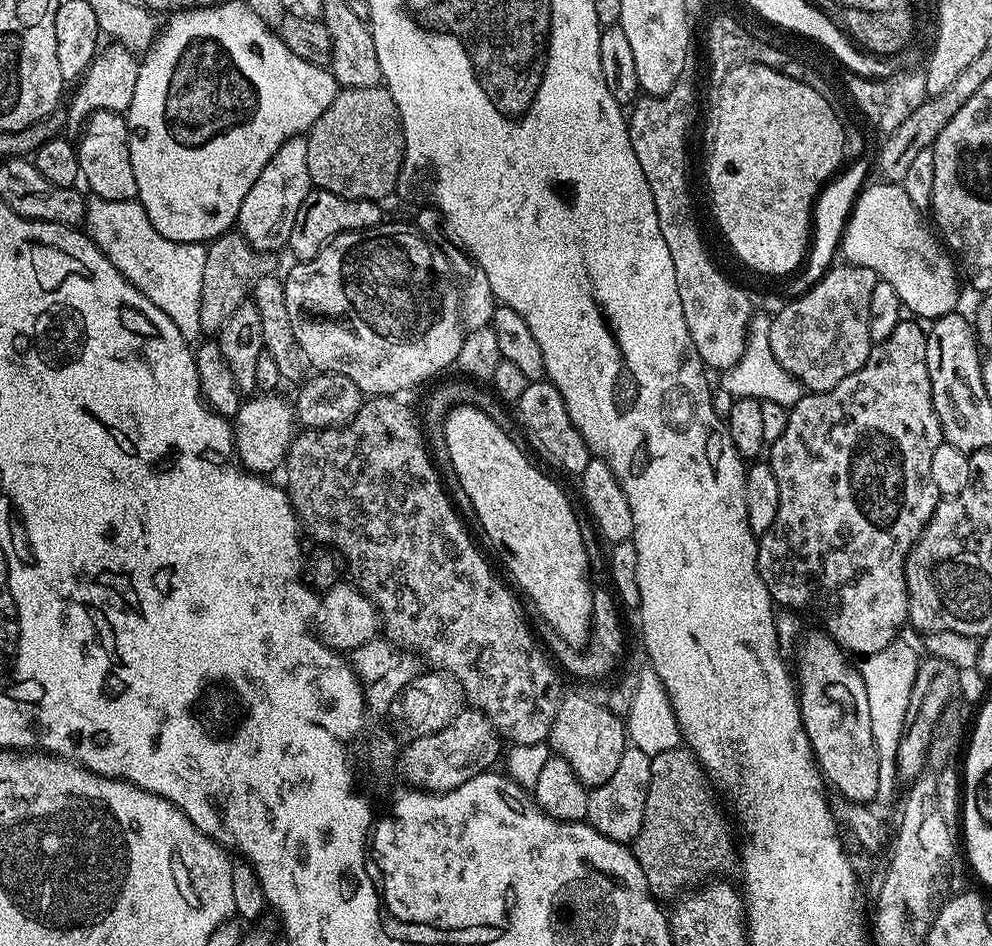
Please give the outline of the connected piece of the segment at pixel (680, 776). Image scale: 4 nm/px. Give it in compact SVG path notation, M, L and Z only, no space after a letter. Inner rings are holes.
M681 746L651 759L649 793L634 851L652 895L665 902L703 881L708 871L722 871L728 860L737 859L738 848L733 833L732 836L728 833L729 817L721 801L710 791L708 775L694 753Z

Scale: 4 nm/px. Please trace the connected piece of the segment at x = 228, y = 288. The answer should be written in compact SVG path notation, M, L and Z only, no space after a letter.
M229 230L222 236L216 237L207 245L208 253L206 254L206 267L202 273L202 326L201 333L216 334L234 314L234 310L240 304L245 303L247 294L250 292L249 282L261 280L264 276L271 276L277 271L277 257L270 252L259 252L257 248L252 247L246 238L240 235L239 231Z

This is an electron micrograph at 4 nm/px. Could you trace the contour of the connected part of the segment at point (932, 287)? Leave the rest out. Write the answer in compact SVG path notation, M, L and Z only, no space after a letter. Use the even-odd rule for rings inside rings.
M869 183L856 197L856 202L844 228L844 234L840 239L839 251L842 256L844 254L843 259L849 265L857 268L874 270L879 279L888 280L890 286L894 286L894 290L898 293L901 305L907 311L909 308L913 312L909 313L921 321L931 322L937 320L939 316L957 311L956 303L960 300L961 277L958 275L958 268L953 257L946 251L945 245L934 235L933 229L931 227L928 229L924 225L924 220L920 217L923 216L921 209L916 208L914 202L910 202L903 183L879 183Z

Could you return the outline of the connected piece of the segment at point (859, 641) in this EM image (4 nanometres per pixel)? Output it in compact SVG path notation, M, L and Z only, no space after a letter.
M901 319L900 324L894 326L887 338L873 343L863 368L842 378L842 382L838 382L838 386L834 386L829 392L801 395L800 401L792 405L788 413L782 438L770 445L770 463L774 478L778 478L778 515L774 517L774 526L759 537L756 546L758 574L766 590L772 595L773 605L780 607L781 604L784 610L791 610L793 613L808 611L810 615L817 616L820 619L819 627L828 633L829 638L843 648L845 653L856 658L878 654L878 650L886 650L886 646L897 643L899 636L896 635L899 634L900 627L908 624L908 583L904 577L904 563L942 499L938 486L934 486L934 477L930 474L930 461L944 435L940 429L938 414L934 410L930 374L926 370L928 338L925 329L920 329L919 326L921 327L915 319Z

